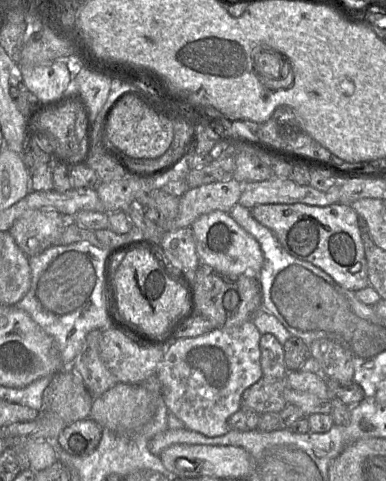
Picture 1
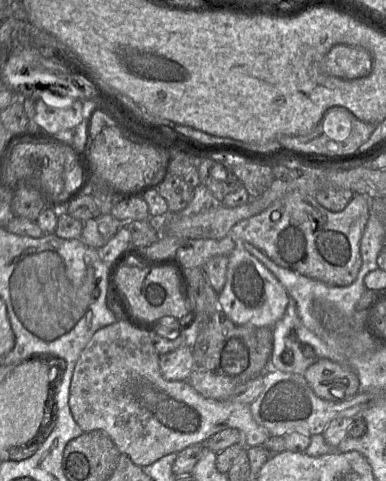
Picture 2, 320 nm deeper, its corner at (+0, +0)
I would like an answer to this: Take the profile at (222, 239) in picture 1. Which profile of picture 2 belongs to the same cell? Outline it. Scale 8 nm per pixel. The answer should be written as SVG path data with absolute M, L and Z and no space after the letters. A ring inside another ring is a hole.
M240 243L228 256L226 282L218 294L220 309L234 323L273 328L289 303L286 289L278 279Z

